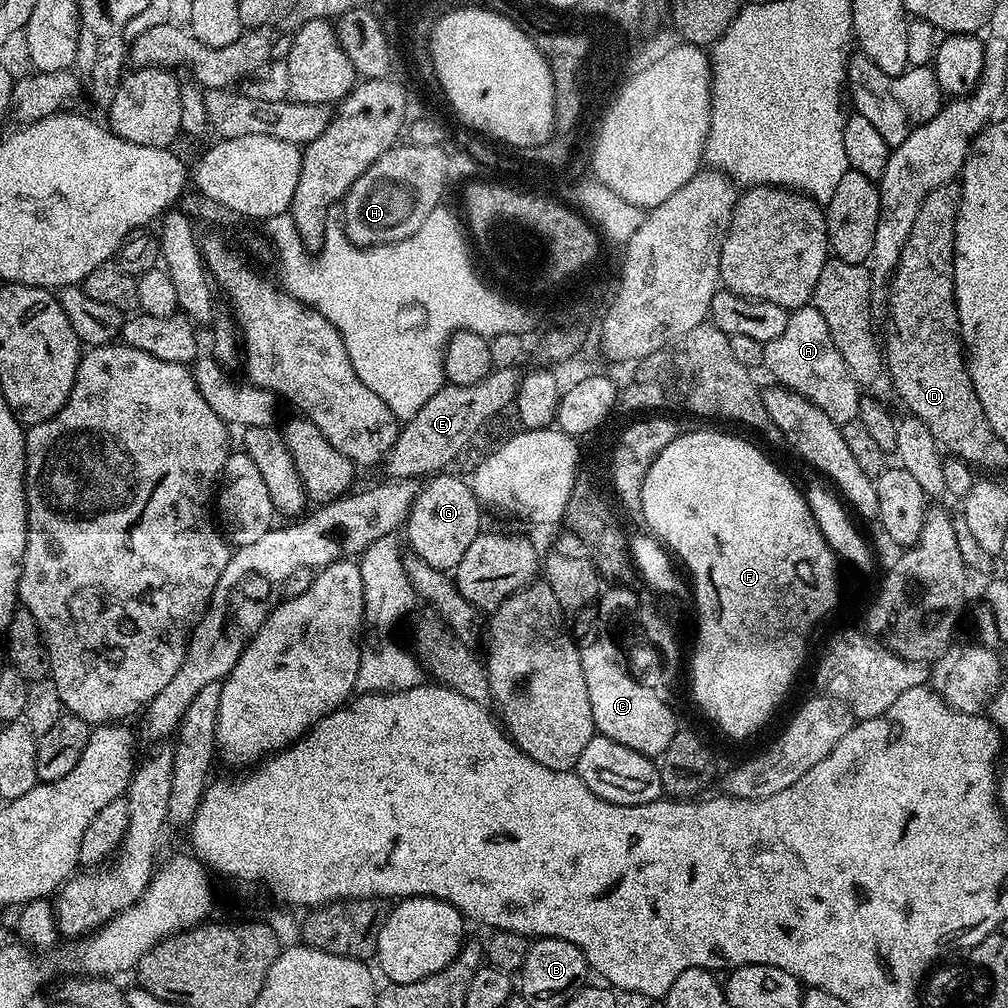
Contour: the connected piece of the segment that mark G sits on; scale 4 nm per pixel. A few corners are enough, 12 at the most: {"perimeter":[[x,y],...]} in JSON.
{"perimeter":[[436,474],[406,521],[411,551],[454,570],[482,531],[467,479]]}

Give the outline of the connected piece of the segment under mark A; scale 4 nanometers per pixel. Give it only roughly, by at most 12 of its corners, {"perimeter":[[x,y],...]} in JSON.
{"perimeter":[[797,308],[764,345],[777,385],[834,423],[857,419],[850,378],[826,318]]}

